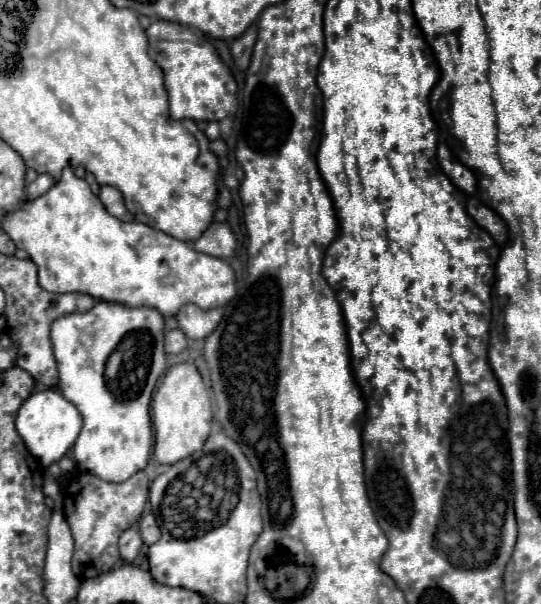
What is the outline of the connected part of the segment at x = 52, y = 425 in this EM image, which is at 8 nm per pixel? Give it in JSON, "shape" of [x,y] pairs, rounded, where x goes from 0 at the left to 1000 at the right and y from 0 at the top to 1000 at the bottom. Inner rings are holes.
{"shape":[[[104,644],[63,647],[37,674],[30,687],[30,714],[44,727],[52,747],[70,757],[70,763],[89,773],[122,753],[122,747],[137,737],[144,717],[152,710],[152,687],[137,667],[118,661],[118,654]]]}

